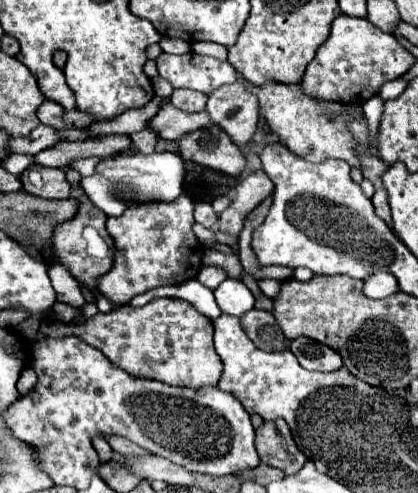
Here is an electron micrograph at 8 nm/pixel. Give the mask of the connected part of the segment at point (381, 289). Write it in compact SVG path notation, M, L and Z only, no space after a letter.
M380 272L380 274L370 274L368 278L362 280L364 286L362 286L362 292L368 296L368 298L386 298L394 292L398 292L398 280L392 278L392 274L388 272Z

